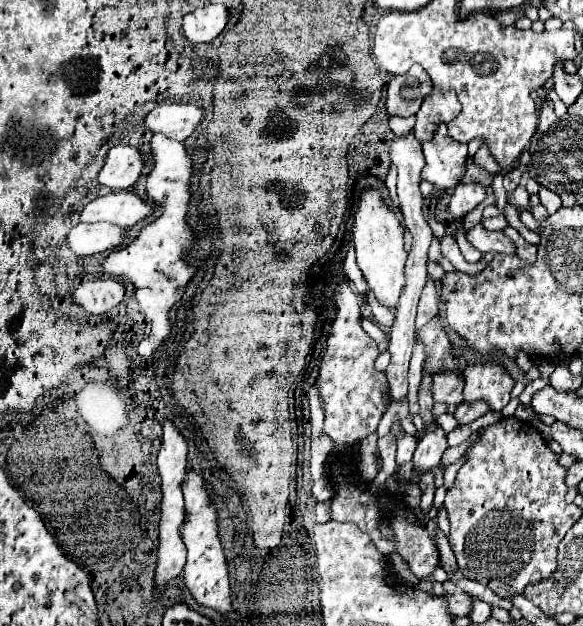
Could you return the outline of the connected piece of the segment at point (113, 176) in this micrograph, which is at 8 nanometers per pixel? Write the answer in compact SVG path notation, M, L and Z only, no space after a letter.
M117 145L109 151L107 161L99 173L99 183L113 191L131 189L143 173L143 153L139 147Z

